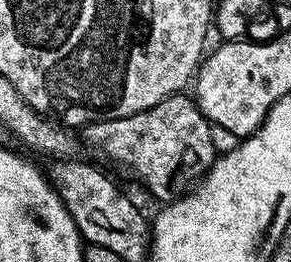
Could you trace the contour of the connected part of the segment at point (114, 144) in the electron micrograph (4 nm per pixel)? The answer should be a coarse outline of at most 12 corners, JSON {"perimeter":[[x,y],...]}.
{"perimeter":[[195,98],[89,122],[83,146],[159,201],[218,158]]}

